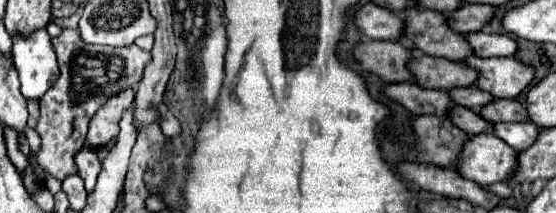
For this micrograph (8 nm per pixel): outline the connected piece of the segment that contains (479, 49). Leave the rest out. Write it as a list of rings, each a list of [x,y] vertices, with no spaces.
[[[469,33],[467,41],[473,45],[474,55],[482,58],[512,56],[517,53],[517,41],[509,35]]]

